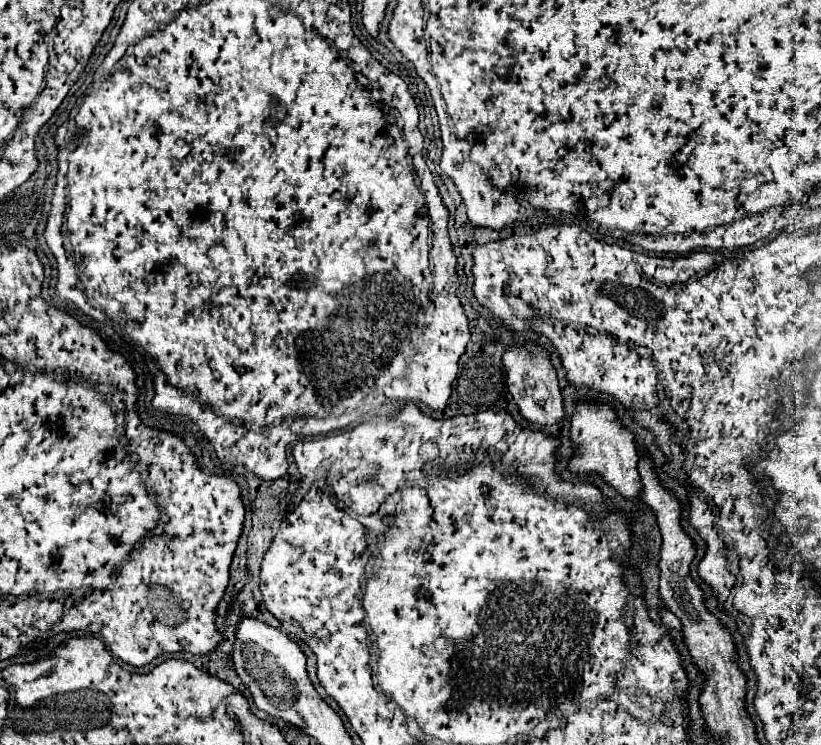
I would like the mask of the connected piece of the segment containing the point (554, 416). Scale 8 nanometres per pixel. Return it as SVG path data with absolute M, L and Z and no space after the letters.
M528 344L524 348L508 348L502 356L504 368L506 368L506 382L508 390L514 396L514 402L520 408L520 414L536 426L550 426L560 424L564 420L564 400L560 394L556 370L552 368L548 354L544 350L538 350L536 346Z

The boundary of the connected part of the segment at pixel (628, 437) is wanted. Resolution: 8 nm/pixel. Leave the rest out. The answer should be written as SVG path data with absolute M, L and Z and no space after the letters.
M578 402L572 416L570 440L574 446L574 456L568 462L568 470L576 476L598 474L610 484L624 500L638 504L642 496L642 482L638 474L638 454L634 448L634 434L620 426L614 410L606 404Z

